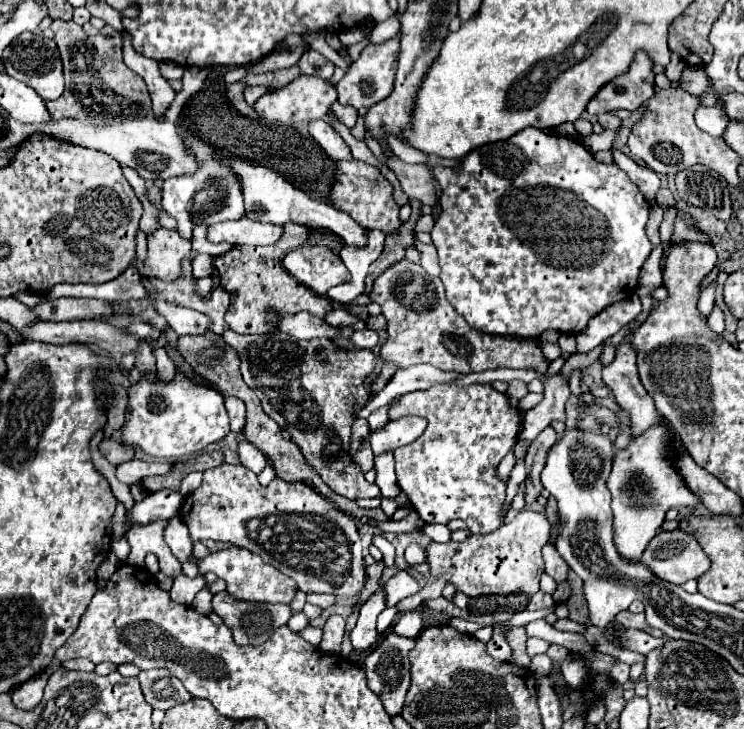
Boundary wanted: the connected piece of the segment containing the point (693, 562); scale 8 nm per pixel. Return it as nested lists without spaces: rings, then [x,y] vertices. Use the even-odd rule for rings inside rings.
[[[682,531],[658,533],[642,555],[642,561],[664,581],[684,585],[688,579],[698,579],[710,569],[710,557],[698,541]]]

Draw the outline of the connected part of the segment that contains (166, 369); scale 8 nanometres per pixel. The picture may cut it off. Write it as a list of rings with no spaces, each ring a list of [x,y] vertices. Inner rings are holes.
[[[164,347],[154,349],[154,357],[156,357],[156,369],[158,369],[160,379],[172,379],[172,373],[176,373],[176,367],[174,367],[172,359],[168,357],[166,349]]]

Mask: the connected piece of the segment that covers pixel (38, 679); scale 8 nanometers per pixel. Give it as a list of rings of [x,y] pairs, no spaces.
[[[38,673],[36,677],[32,677],[30,681],[26,681],[24,685],[18,685],[16,689],[10,691],[12,695],[12,703],[22,709],[22,711],[30,711],[34,709],[40,699],[42,699],[42,691],[44,691],[44,685],[48,681],[48,675],[46,673]]]

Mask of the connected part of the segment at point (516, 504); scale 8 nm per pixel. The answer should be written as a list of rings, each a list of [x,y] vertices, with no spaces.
[[[523,482],[519,487],[516,496],[512,500],[511,510],[510,512],[508,512],[506,516],[505,523],[509,523],[510,521],[512,521],[516,513],[525,508],[526,502],[524,498],[524,493],[525,493],[525,483]]]

